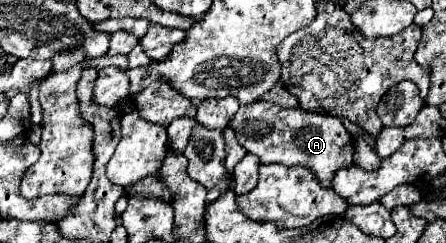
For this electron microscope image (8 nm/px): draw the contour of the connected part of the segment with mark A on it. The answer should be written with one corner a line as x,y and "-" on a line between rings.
257,100
253,104
241,104
229,126
235,130
239,144
255,154
261,164
285,164
285,166
303,166
317,174
317,180
323,188
331,188
337,168
347,168
353,164
353,138
343,128
341,120
329,114
285,110
277,104

